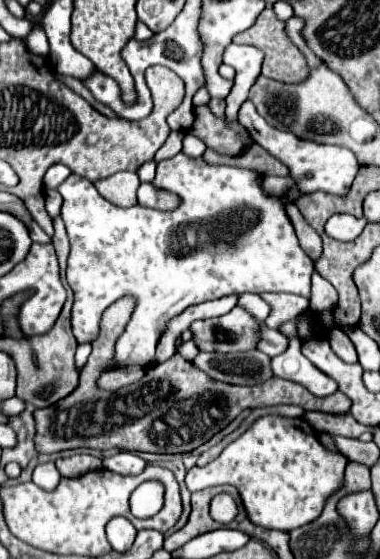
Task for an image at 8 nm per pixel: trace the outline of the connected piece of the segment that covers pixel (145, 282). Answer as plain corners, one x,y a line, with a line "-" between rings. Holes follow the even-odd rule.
178,153
172,159
160,161
156,171
162,171
162,183
152,181
152,185
156,189
168,191
180,199
180,205
170,212
162,212
152,209
152,207
142,207
142,205
132,205
128,209
116,207
110,201
106,201
90,181
82,179
78,175
70,175
58,187
58,193
64,199
62,219
64,219
64,225
68,231
68,239
70,239
70,255
72,257
68,257
66,281
74,291
72,331
74,331
74,337
78,339
78,343
93,341
98,337
99,321
102,314
114,301
118,301
120,297
128,297
128,295
136,299
132,317
130,317
124,333
116,341
114,367
150,365
152,357
155,355
158,337
164,329
164,323
168,319
172,319
174,315
182,313
188,305
204,303
204,301
218,299
224,295
234,295
234,293
260,295
264,291
296,293
296,295
306,295
306,298
310,298
310,275
314,269
312,261
298,245
294,227
284,211
286,199
264,195
260,189
262,177
258,173
248,171
248,169
238,169
238,167
214,167
214,165
208,165
202,157
190,159
184,153
-
238,211
256,211
256,215
258,215
256,223
238,221
236,231
220,233
218,239
211,244
200,245
198,243
196,233
200,227
216,225
220,219
234,217

